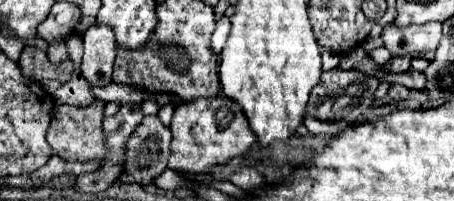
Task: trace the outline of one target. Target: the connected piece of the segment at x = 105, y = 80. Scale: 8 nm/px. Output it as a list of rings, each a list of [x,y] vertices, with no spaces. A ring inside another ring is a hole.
[[[91,26],[85,36],[85,56],[81,64],[81,76],[91,86],[107,86],[113,74],[115,62],[115,34],[107,26]]]

